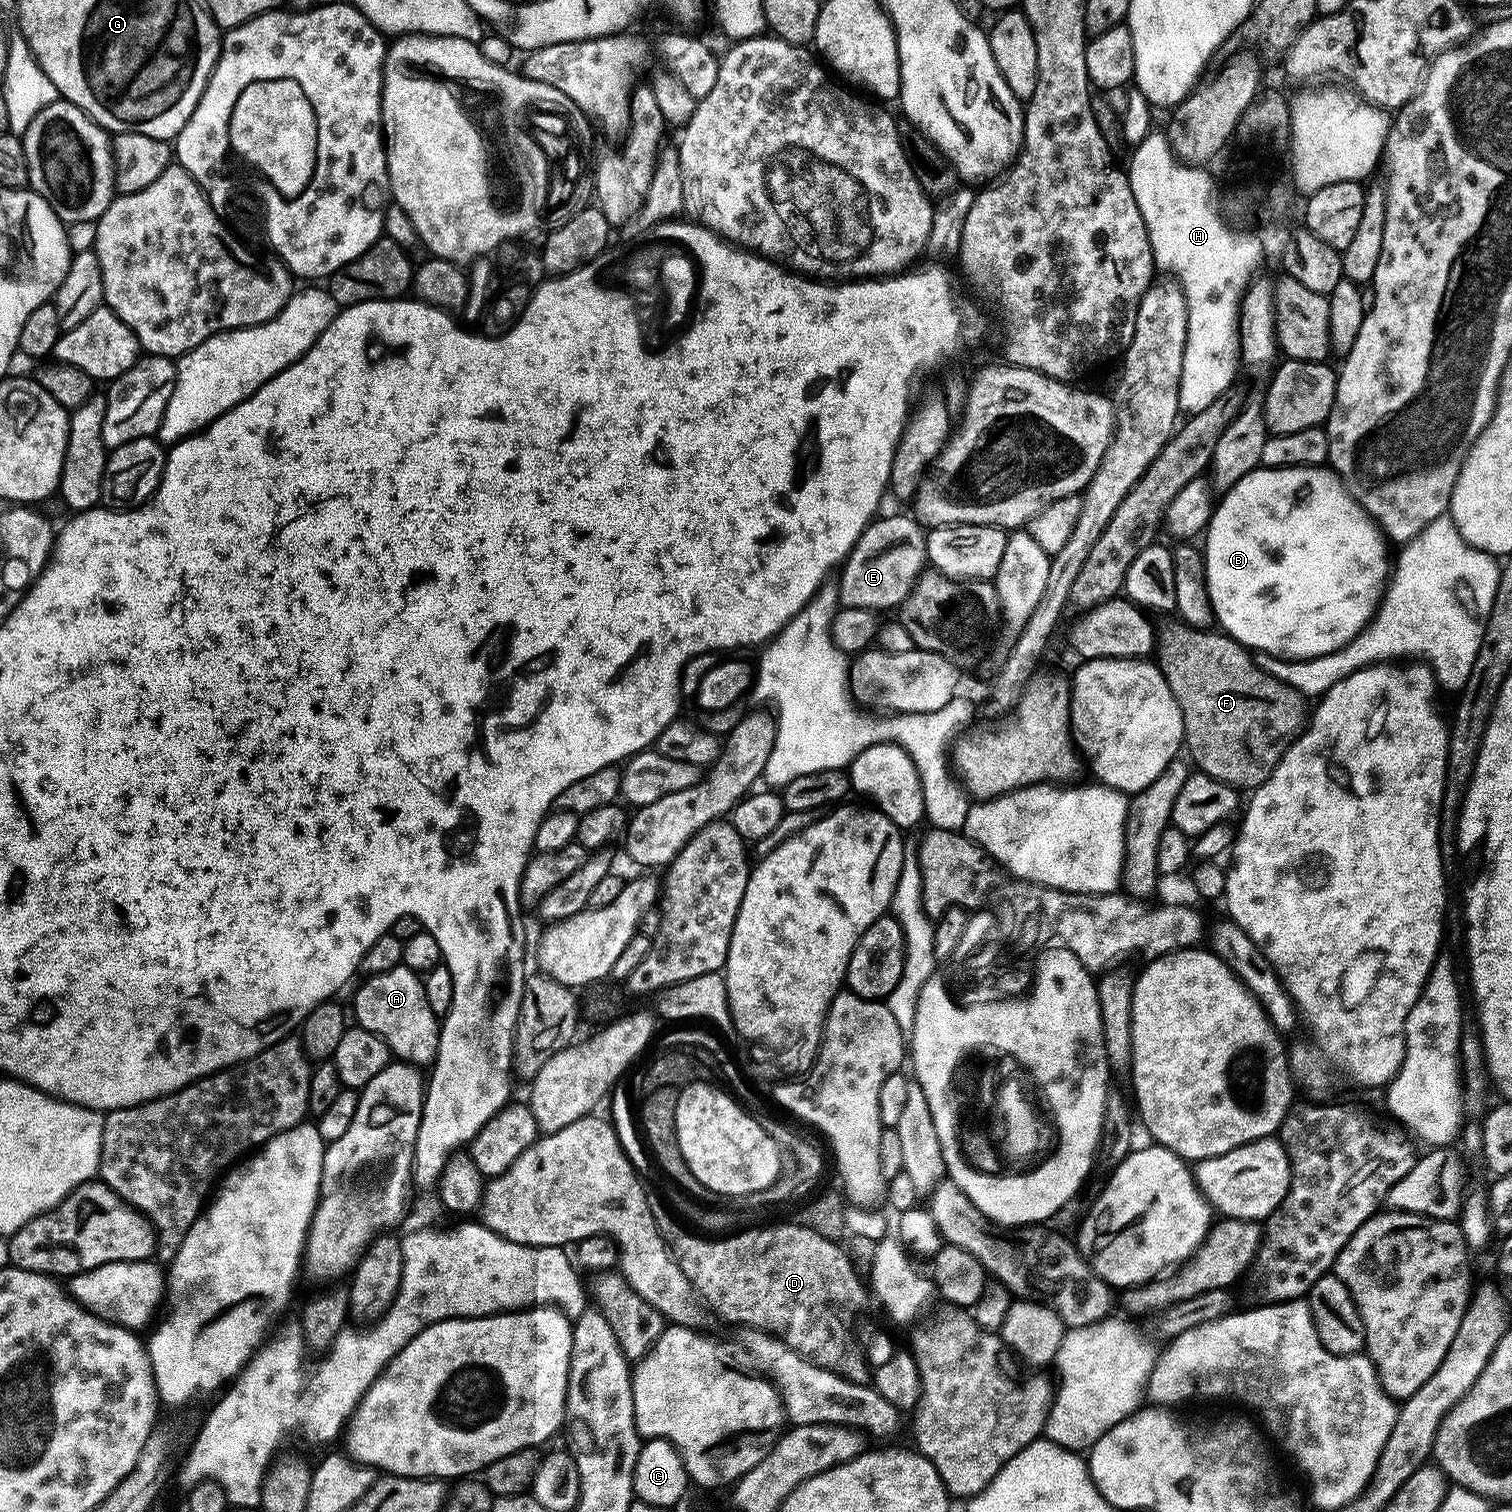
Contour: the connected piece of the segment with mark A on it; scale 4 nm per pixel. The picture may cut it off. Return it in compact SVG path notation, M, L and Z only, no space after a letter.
M403 966L374 973L369 980L362 981L360 989L353 994L352 1008L355 1023L382 1038L397 1061L417 1066L435 1061L441 1021L434 1010L430 1010L423 979L417 973Z

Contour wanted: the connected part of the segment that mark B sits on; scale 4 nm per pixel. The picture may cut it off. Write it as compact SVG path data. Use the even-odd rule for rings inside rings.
M1261 466L1250 474L1246 474L1234 487L1227 489L1221 496L1224 497L1222 497L1221 500L1219 497L1218 503L1215 505L1212 513L1212 518L1208 521L1207 529L1202 536L1202 541L1204 540L1204 548L1202 547L1202 555L1204 558L1204 586L1208 590L1208 598L1210 600L1210 606L1212 607L1215 623L1219 625L1227 635L1231 636L1233 640L1237 640L1239 644L1243 644L1245 648L1255 650L1257 653L1265 652L1271 656L1280 656L1284 660L1312 660L1315 656L1325 656L1331 652L1338 651L1340 648L1345 648L1345 646L1368 625L1369 620L1375 615L1380 605L1380 601L1384 595L1384 589L1390 579L1390 556L1388 560L1388 552L1384 549L1382 544L1384 540L1380 530L1376 528L1373 523L1370 523L1368 514L1353 500L1352 495L1344 489L1344 485L1336 473L1324 466L1319 468L1265 468Z

